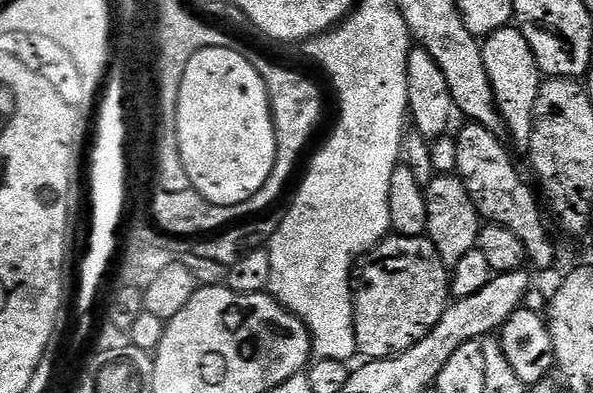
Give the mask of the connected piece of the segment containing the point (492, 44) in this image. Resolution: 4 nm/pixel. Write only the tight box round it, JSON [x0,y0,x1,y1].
[482,27,542,147]

